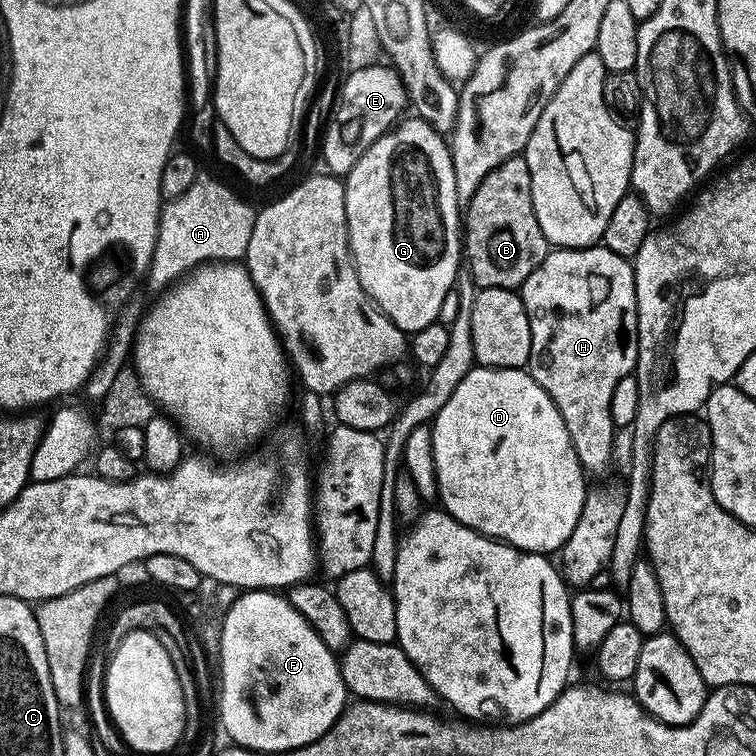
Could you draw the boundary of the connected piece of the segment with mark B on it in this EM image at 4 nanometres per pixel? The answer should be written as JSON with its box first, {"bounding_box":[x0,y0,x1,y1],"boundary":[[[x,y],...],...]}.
{"bounding_box":[462,155,549,289],"boundary":[[[523,155],[512,156],[497,166],[492,173],[486,174],[484,181],[474,191],[474,196],[462,212],[462,256],[466,269],[472,275],[477,289],[510,288],[519,289],[526,278],[545,260],[549,254],[548,239],[534,218],[534,202],[530,194],[530,170]]]}

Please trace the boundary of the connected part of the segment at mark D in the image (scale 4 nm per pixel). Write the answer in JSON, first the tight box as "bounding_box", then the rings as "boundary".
{"bounding_box":[430,367,586,554],"boundary":[[[472,367],[462,378],[462,382],[458,383],[457,389],[447,399],[446,404],[438,410],[430,427],[434,446],[434,466],[436,467],[436,494],[439,507],[443,511],[450,513],[458,522],[462,522],[462,526],[480,532],[484,536],[490,536],[494,540],[502,540],[511,548],[521,548],[524,552],[541,554],[553,554],[552,552],[556,554],[561,551],[582,514],[586,493],[586,485],[584,486],[586,473],[570,442],[570,434],[566,430],[566,422],[562,422],[562,414],[558,410],[558,406],[554,406],[550,394],[546,394],[546,390],[542,390],[542,386],[538,386],[538,382],[534,382],[531,372],[524,368]]]}

